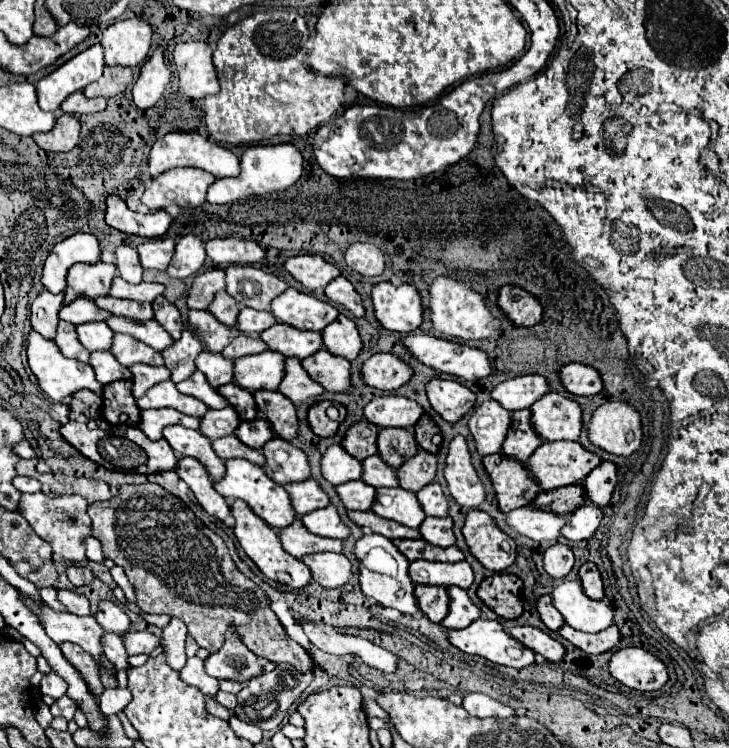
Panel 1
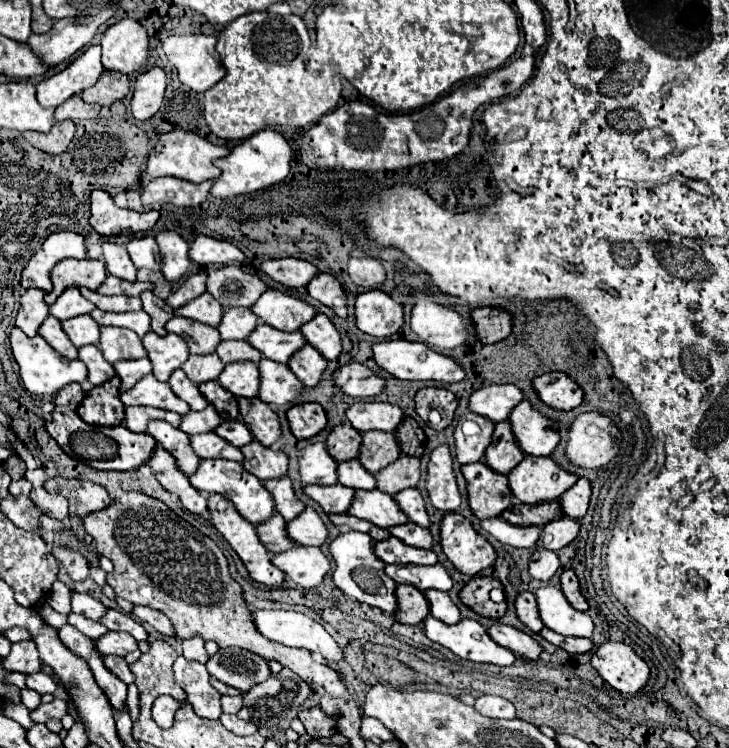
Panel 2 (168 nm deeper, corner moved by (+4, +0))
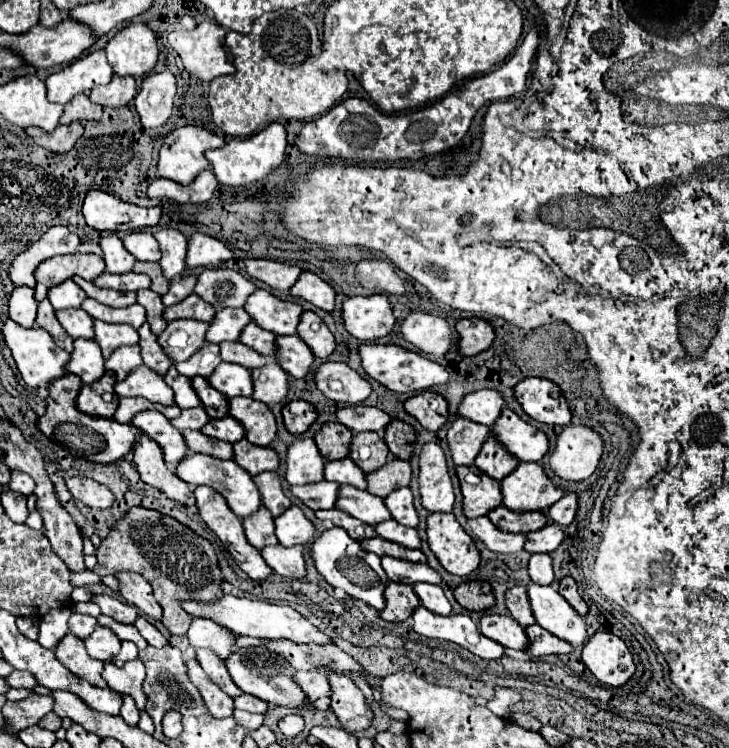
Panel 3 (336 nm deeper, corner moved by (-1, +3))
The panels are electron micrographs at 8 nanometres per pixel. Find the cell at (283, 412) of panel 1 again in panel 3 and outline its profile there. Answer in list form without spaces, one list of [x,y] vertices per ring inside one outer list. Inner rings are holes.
[[[252,397],[228,399],[228,415],[244,427],[246,439],[254,445],[268,447],[276,437],[276,419],[272,411]]]

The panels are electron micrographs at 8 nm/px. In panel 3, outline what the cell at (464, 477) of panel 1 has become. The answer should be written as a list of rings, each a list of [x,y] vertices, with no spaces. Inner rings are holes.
[[[426,443],[420,451],[418,473],[420,503],[430,513],[448,513],[454,505],[452,481],[446,467],[444,451],[438,443]]]

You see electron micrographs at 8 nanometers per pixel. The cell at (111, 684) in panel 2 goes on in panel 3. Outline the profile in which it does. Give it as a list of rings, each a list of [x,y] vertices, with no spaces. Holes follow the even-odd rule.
[[[122,697],[124,699],[124,705],[122,705],[122,711],[120,711],[120,717],[128,723],[128,725],[138,725],[138,719],[140,719],[140,711],[138,707],[134,705],[134,701],[130,701],[130,697]]]

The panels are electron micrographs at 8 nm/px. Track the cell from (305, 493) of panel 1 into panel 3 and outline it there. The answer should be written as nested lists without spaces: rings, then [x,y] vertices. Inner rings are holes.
[[[264,471],[256,477],[252,477],[256,489],[260,491],[260,499],[262,499],[262,505],[274,515],[282,515],[288,507],[290,507],[290,499],[282,493],[282,487],[280,487],[280,479],[274,471]]]

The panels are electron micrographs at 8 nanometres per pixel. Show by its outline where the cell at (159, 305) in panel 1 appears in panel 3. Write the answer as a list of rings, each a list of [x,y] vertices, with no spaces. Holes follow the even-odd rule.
[[[140,289],[136,293],[136,303],[140,303],[144,309],[146,309],[146,319],[150,323],[150,329],[154,335],[160,335],[164,329],[166,329],[166,321],[162,319],[162,299],[158,293],[150,291],[150,289]]]

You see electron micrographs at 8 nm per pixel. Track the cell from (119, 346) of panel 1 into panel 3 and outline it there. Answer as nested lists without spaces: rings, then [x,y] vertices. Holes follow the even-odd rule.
[[[94,321],[94,341],[100,345],[102,355],[110,357],[120,345],[138,343],[138,333],[130,325],[112,325],[104,321]]]

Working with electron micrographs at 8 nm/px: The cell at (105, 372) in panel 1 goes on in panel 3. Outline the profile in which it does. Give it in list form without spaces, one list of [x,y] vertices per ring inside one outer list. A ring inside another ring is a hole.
[[[74,339],[74,351],[70,353],[66,371],[78,375],[82,383],[98,381],[104,371],[104,357],[98,349],[98,343],[90,339]]]

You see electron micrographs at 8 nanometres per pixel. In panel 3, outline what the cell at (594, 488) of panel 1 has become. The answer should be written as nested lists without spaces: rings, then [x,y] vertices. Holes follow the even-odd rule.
[[[568,493],[568,495],[564,495],[560,501],[556,501],[548,509],[546,517],[548,517],[550,523],[562,525],[562,527],[570,525],[572,519],[574,519],[574,515],[576,515],[576,505],[578,505],[578,495],[576,493]]]

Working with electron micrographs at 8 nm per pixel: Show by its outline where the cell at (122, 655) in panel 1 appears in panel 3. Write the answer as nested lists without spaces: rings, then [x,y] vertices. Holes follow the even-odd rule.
[[[140,659],[128,661],[122,669],[118,669],[116,665],[110,665],[110,661],[108,661],[106,669],[104,669],[104,679],[112,691],[130,695],[136,701],[136,707],[140,711],[144,711],[144,707],[146,707],[146,695],[142,691],[144,665]]]

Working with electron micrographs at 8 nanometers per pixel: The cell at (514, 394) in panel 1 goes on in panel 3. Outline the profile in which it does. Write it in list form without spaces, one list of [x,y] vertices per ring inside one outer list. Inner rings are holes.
[[[482,389],[472,391],[462,399],[462,403],[458,405],[458,415],[490,427],[494,423],[494,417],[498,417],[498,413],[502,411],[502,407],[504,399],[500,397],[500,393],[496,393],[494,389]]]

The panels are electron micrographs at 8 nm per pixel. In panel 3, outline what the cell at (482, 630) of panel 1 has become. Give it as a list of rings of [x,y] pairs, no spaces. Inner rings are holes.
[[[416,607],[412,613],[412,629],[424,637],[452,641],[482,659],[498,659],[504,655],[502,645],[484,637],[478,625],[468,615],[436,615],[426,607]]]

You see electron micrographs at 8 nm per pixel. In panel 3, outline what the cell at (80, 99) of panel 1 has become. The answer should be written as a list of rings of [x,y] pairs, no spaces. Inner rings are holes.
[[[76,95],[72,101],[64,105],[64,115],[60,117],[62,125],[70,125],[72,121],[94,121],[102,117],[102,107],[92,103],[86,95]]]

